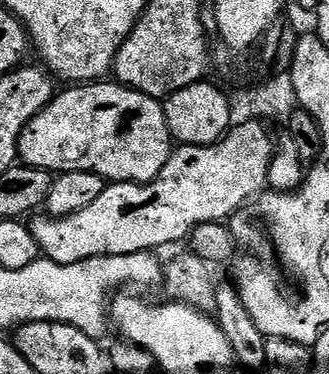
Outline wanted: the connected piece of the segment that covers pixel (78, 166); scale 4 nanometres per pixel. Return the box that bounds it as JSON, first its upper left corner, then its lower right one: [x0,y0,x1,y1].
[19,81,174,183]

